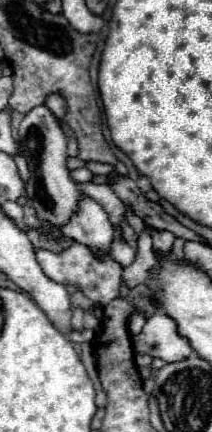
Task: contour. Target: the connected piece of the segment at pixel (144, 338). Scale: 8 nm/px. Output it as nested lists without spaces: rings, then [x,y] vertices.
[[[155,312],[147,318],[143,330],[137,336],[131,336],[131,342],[135,352],[161,358],[163,362],[179,362],[193,352],[189,342],[179,336],[175,322],[163,312]]]

